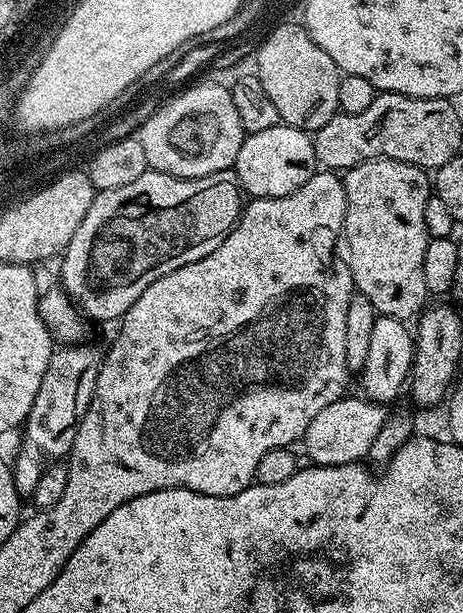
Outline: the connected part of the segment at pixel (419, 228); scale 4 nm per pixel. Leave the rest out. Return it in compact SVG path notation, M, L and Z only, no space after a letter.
M365 160L355 168L345 169L342 185L346 195L346 217L342 227L344 255L350 265L355 289L372 302L379 316L391 316L403 322L413 321L428 304L424 282L424 250L428 239L424 206L432 195L432 180L427 169L399 160Z

